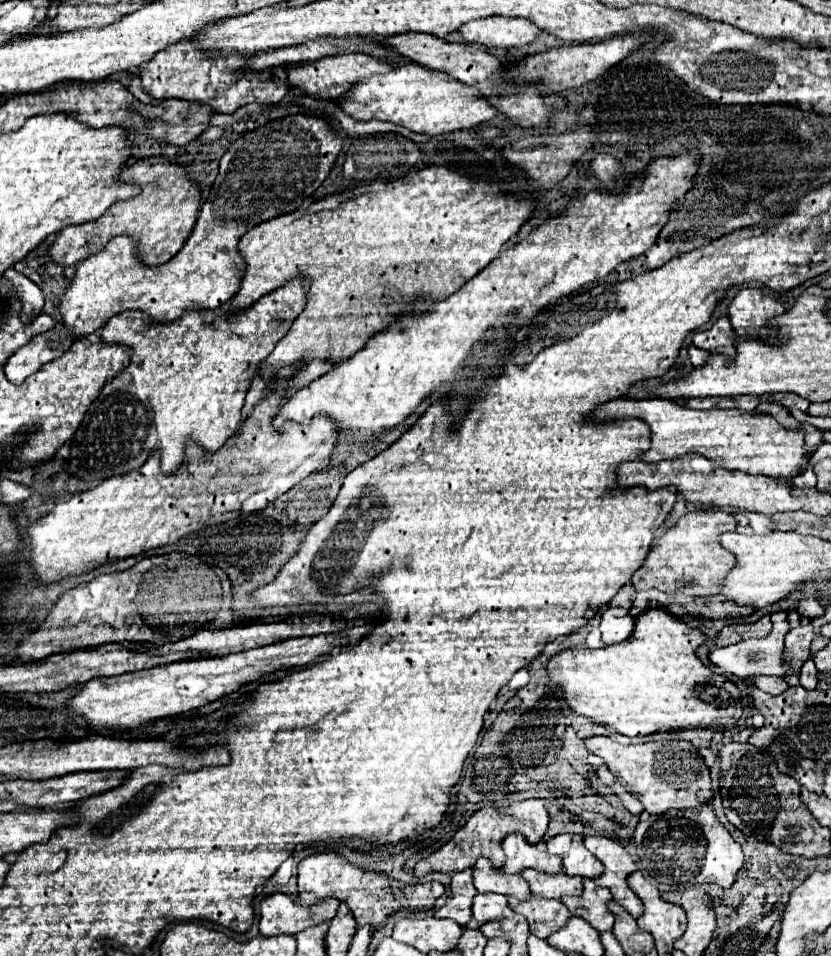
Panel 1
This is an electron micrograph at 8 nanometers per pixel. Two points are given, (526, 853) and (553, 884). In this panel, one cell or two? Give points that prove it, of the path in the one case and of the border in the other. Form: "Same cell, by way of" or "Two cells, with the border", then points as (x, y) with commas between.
Two cells, with the border (520, 874), (523, 870), (526, 870), (527, 868), (532, 868), (536, 871), (541, 871), (547, 874), (560, 874), (561, 872), (563, 872)

